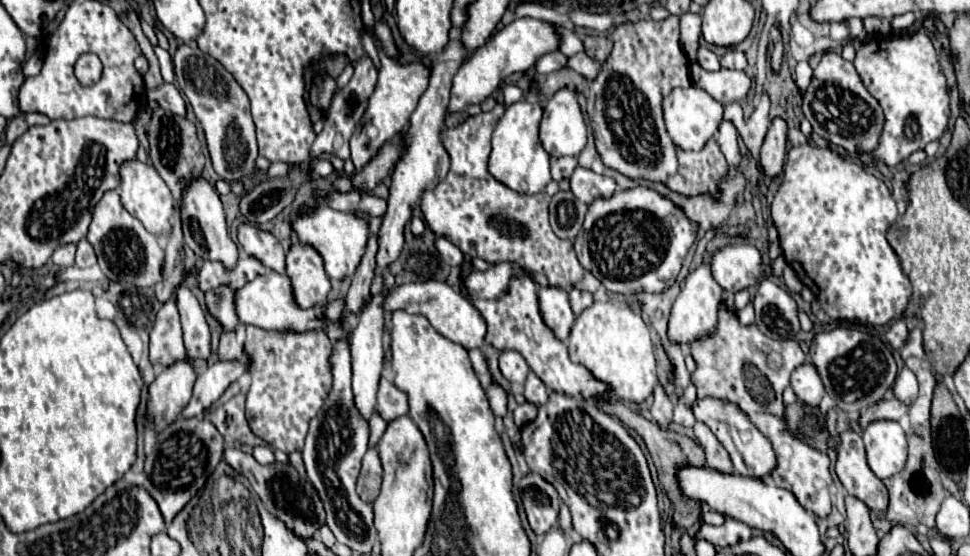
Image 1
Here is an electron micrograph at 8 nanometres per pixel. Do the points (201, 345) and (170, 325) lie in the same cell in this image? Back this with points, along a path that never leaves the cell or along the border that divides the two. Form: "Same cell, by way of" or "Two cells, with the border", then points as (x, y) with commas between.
Two cells, with the border (173, 296), (180, 315), (184, 346), (186, 347), (187, 357)

